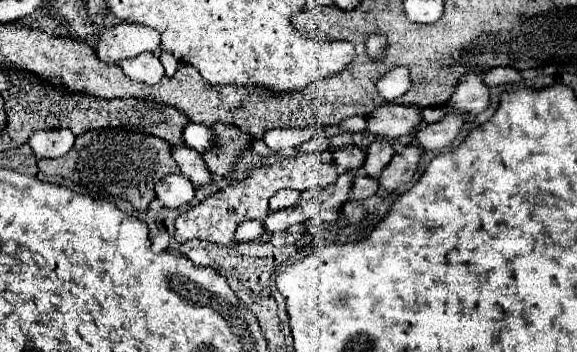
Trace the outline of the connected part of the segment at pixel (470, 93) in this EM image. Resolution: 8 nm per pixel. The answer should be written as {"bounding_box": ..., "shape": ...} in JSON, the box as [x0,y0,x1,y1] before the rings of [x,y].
{"bounding_box":[448,71,488,115],"shape":[[[470,71],[460,77],[448,105],[454,107],[454,113],[478,115],[488,107],[488,89],[482,83],[482,73]]]}

